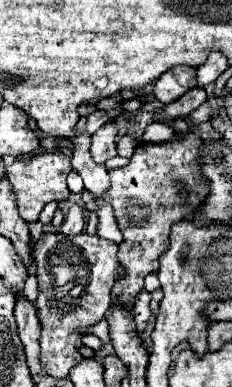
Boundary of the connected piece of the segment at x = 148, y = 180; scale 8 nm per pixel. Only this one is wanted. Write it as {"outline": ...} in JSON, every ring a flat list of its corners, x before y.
{"outline":[[196,134,174,136,162,144,140,142,128,166,108,170,112,184,102,194,102,200,112,204,114,216,122,230,124,242,118,246,118,260,126,272,116,280,112,298,124,310,134,308,134,298,144,288,144,276,158,270,158,256,168,248,172,222,190,218,208,196,210,184,204,180,200,164,202,146,204,140]]}

